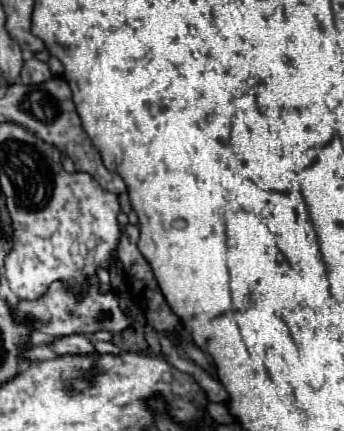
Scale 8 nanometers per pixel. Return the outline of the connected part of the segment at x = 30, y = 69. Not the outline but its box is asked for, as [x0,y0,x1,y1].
[20,58,52,84]

